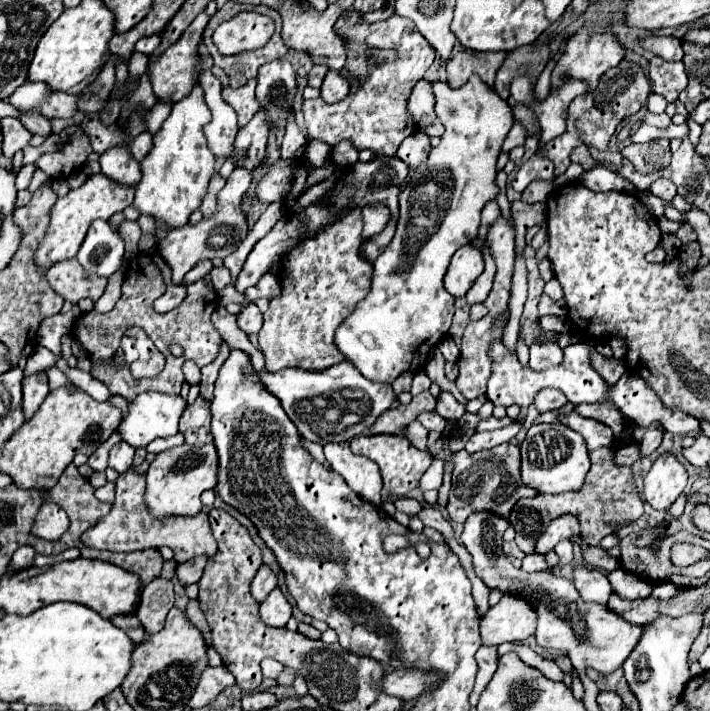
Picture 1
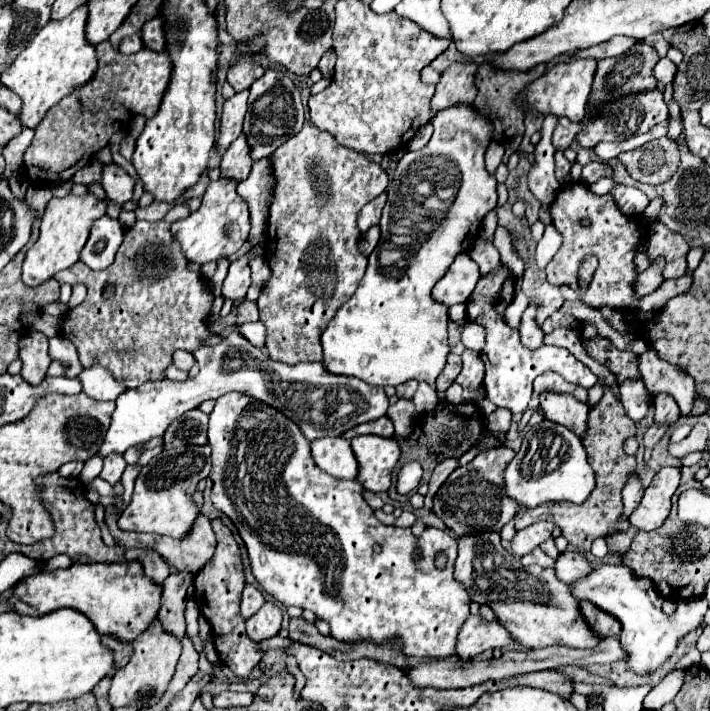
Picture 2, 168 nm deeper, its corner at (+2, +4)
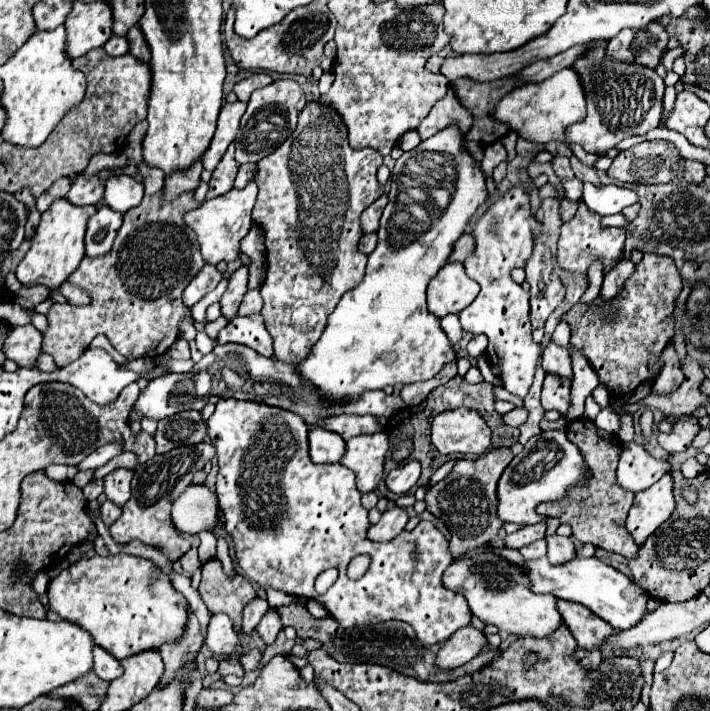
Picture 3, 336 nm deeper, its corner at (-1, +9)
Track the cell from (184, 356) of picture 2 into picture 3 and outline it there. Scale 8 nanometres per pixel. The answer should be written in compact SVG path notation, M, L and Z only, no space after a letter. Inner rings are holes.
M179 337L179 341L175 341L175 345L167 351L173 359L189 359L191 355L189 355L189 345L187 345L187 341L183 339L183 337Z

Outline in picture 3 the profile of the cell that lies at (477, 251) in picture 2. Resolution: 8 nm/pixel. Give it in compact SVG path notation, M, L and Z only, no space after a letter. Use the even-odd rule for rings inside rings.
M463 235L463 237L455 243L455 251L451 251L449 261L451 261L451 263L463 263L463 261L469 257L471 251L473 251L473 237L471 237L471 235Z

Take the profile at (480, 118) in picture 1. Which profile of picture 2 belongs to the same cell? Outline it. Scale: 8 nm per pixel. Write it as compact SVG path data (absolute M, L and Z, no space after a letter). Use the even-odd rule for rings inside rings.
M450 106L448 110L442 110L440 114L436 114L436 118L432 118L432 126L432 140L422 150L406 152L398 160L398 166L386 190L388 202L380 220L380 242L368 256L368 268L358 290L346 304L340 306L338 314L332 318L322 334L324 364L332 374L356 376L372 386L398 386L414 378L418 382L424 380L428 384L434 384L446 364L446 356L450 352L446 338L448 308L436 302L430 292L436 280L446 274L452 258L464 252L472 244L472 240L478 238L482 218L496 206L498 182L484 166L484 154L492 142L492 130L488 130L488 118L480 118L474 106ZM424 182L430 182L436 188L456 186L456 196L444 216L436 218L432 210L424 208L426 196L418 190L418 186L424 186Z

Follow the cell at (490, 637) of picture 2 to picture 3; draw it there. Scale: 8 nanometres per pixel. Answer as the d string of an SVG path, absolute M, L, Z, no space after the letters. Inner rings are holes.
M467 625L463 629L459 629L457 633L453 633L443 643L443 647L437 653L435 665L439 665L439 669L461 667L467 661L471 661L475 655L479 655L485 643L487 643L485 635L481 631L477 631L473 625Z

